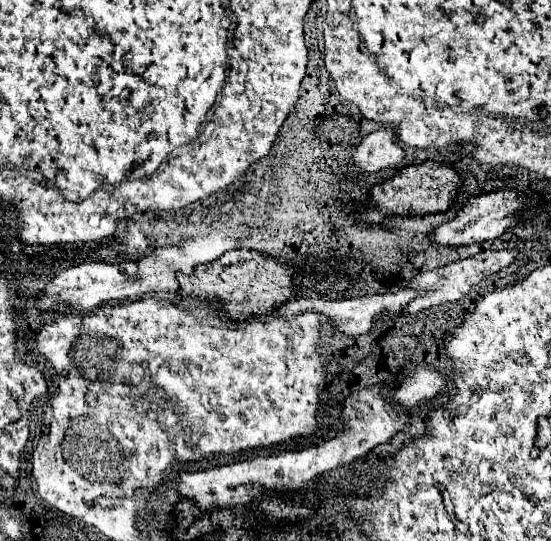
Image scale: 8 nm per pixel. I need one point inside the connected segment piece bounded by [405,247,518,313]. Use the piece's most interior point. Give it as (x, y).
(452, 282)

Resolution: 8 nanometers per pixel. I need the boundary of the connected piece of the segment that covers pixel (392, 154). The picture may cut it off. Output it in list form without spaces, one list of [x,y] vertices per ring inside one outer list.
[[[391,127],[369,133],[355,149],[355,165],[367,173],[375,173],[387,167],[397,167],[405,159],[405,149],[397,143],[397,135]]]

